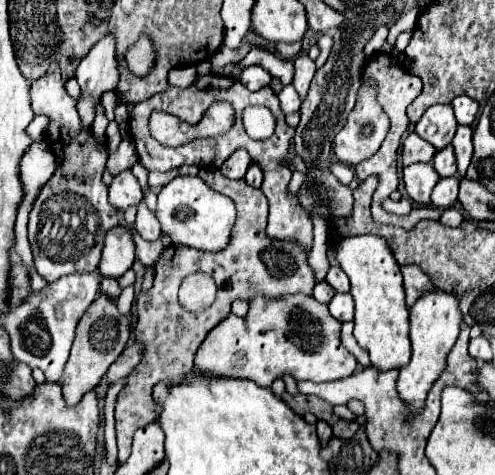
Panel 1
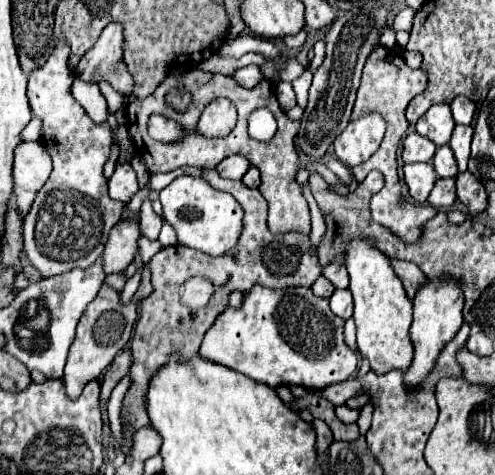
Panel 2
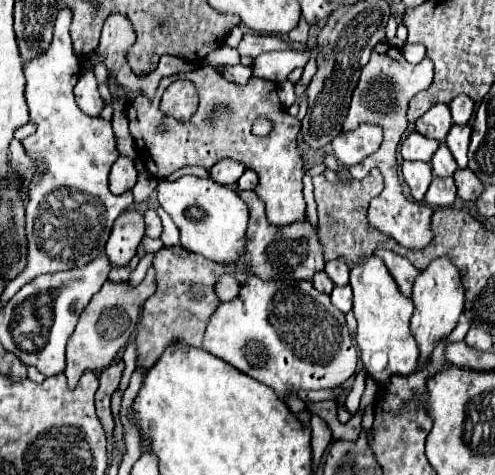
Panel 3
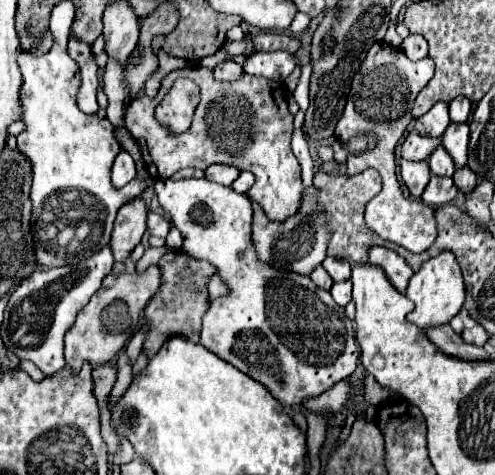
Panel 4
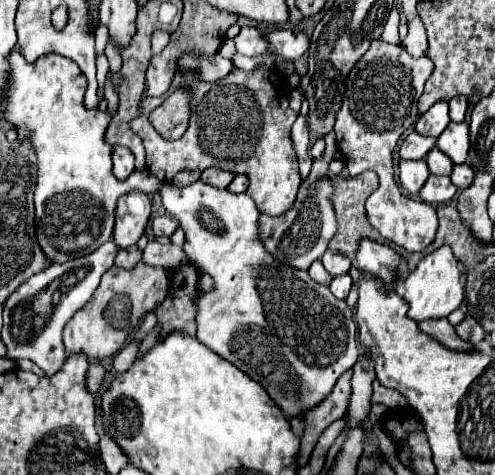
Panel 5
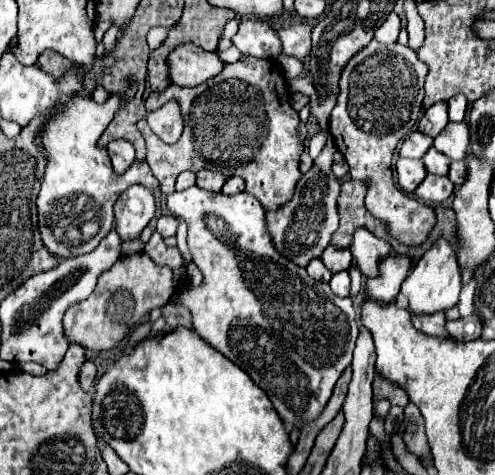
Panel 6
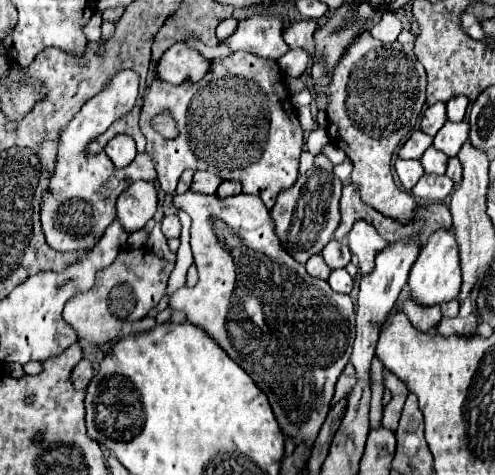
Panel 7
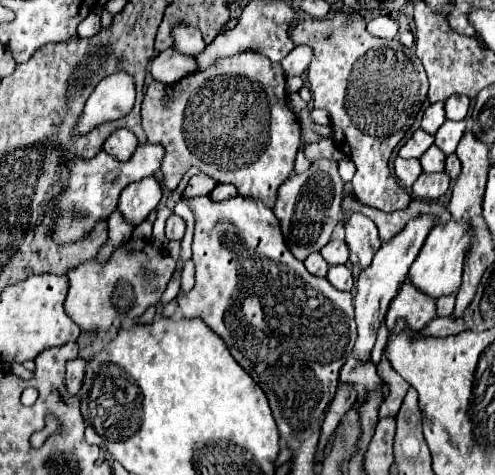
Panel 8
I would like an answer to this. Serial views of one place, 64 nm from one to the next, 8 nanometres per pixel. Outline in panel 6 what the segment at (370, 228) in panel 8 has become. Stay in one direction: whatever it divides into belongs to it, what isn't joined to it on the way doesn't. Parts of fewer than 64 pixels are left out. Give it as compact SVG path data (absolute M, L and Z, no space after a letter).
M358 228L354 232L354 242L350 246L350 252L352 252L358 268L362 270L362 274L368 278L374 278L380 274L378 262L392 254L392 246L388 242L372 236L372 232L368 232L366 228Z

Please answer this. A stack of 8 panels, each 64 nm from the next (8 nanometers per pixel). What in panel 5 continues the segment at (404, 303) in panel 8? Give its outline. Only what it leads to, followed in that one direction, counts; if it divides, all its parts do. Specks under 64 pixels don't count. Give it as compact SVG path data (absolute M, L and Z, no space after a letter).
M444 318L444 320L428 320L418 324L422 332L426 332L428 336L432 336L434 340L438 340L440 344L444 344L448 350L458 350L458 352L470 352L474 350L474 344L464 342L458 338L454 326Z

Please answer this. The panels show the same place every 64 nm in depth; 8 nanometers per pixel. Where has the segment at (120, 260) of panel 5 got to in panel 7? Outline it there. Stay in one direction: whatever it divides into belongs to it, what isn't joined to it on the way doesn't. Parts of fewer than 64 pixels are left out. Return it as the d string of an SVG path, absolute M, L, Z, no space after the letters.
M145 229L133 232L129 235L126 247L134 249L144 247L147 244L148 238L149 234L145 231Z

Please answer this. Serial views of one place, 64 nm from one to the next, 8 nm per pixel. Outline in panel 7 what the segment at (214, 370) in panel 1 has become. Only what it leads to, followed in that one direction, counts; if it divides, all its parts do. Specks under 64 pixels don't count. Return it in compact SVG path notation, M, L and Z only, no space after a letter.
M186 190L184 194L174 194L172 204L176 210L184 210L190 218L192 218L192 228L190 228L190 246L192 246L192 253L194 264L198 266L198 274L200 280L194 287L184 286L180 290L176 290L170 296L170 308L174 310L184 310L188 314L188 322L196 324L198 328L202 328L208 336L212 336L212 340L216 344L220 344L220 348L258 384L258 388L268 396L270 406L282 432L286 432L286 436L292 436L296 442L304 440L306 444L312 444L314 438L318 436L318 430L322 426L322 422L326 420L326 414L330 410L330 400L334 394L334 386L336 380L340 376L340 372L344 370L344 366L350 360L352 354L352 344L354 344L354 336L356 336L356 314L354 314L354 304L352 298L346 294L336 294L332 292L332 288L324 282L324 280L316 280L312 276L308 276L306 268L302 264L298 264L296 260L292 260L292 256L288 256L288 252L284 252L284 248L280 248L280 242L276 240L276 232L272 228L272 218L270 212L261 198L256 195L238 194L238 196L228 196L228 198L220 198L216 194L200 194L200 192L192 192Z

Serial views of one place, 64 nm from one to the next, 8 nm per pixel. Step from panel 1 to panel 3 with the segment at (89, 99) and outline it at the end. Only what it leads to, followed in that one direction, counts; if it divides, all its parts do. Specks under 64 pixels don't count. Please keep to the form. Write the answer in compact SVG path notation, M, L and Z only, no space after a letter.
M120 14L110 16L110 18L104 22L104 28L102 28L102 36L100 36L100 44L98 44L98 48L96 48L92 54L86 56L82 68L84 68L84 70L94 70L94 66L96 66L98 62L104 62L108 74L114 76L116 84L118 84L128 96L132 96L132 94L138 92L138 90L144 90L146 96L154 96L154 94L156 94L156 88L158 88L158 82L160 82L164 76L178 74L178 72L184 72L184 70L192 68L188 62L182 62L180 58L162 56L156 72L151 72L144 78L138 77L136 74L132 74L132 70L128 68L128 62L126 62L126 52L128 52L128 48L132 46L132 40L134 40L134 32L132 32L132 24L128 24L128 18L126 18L126 16L120 16Z

